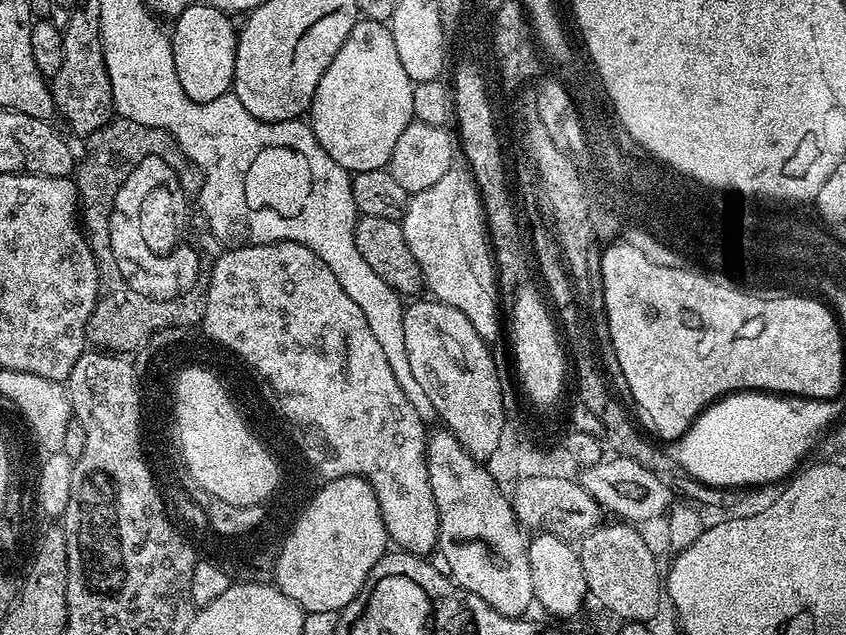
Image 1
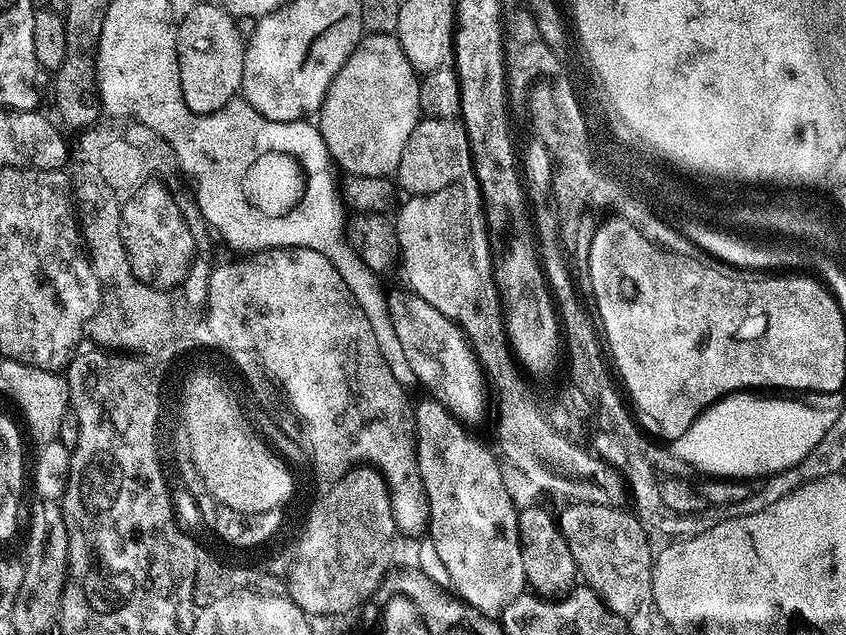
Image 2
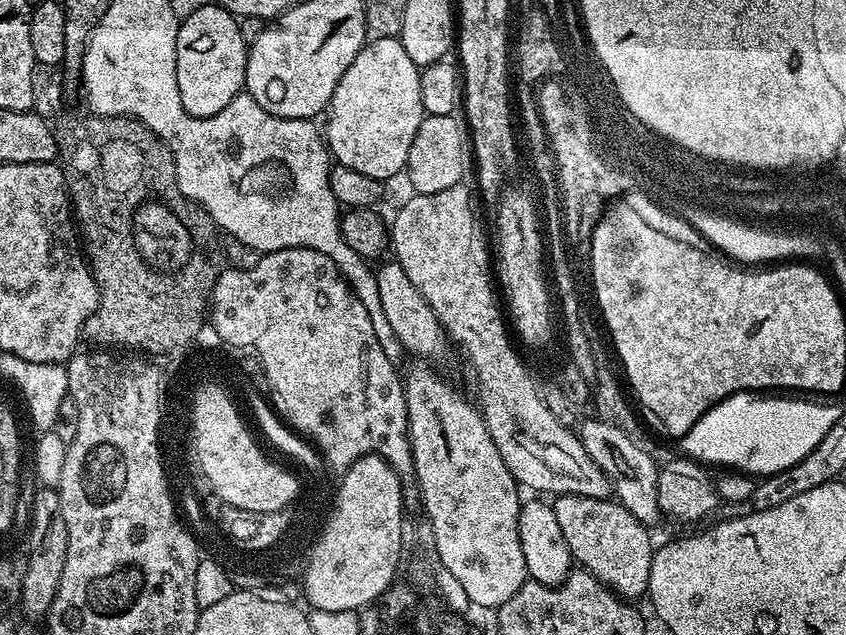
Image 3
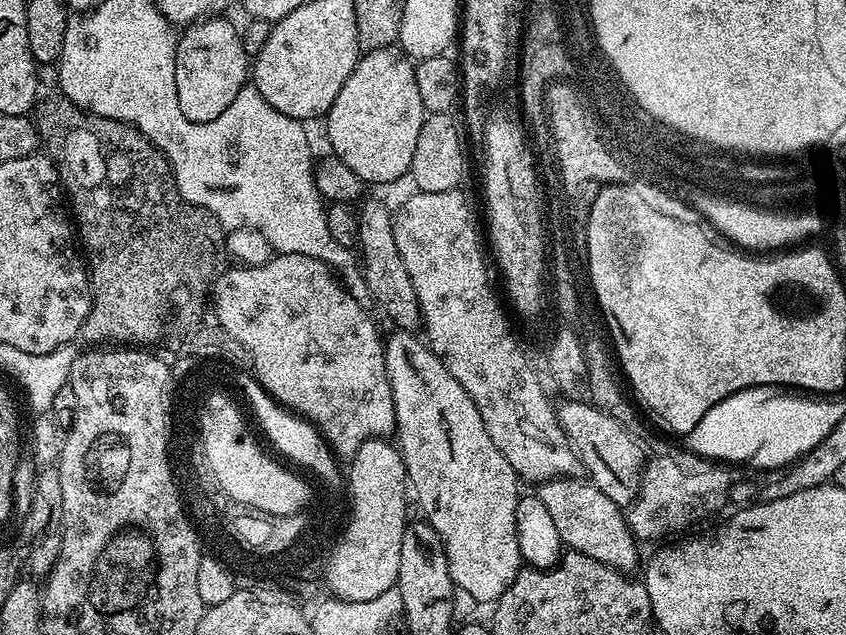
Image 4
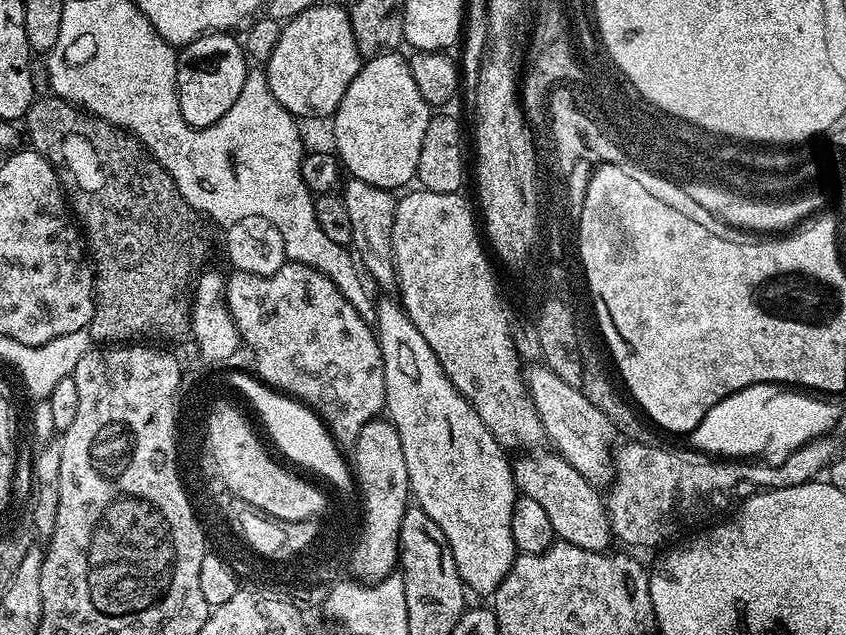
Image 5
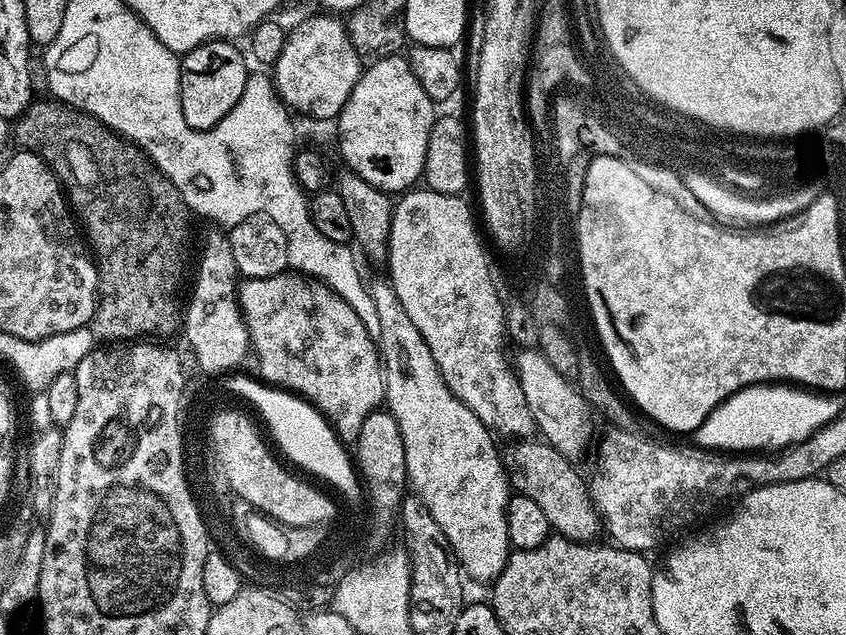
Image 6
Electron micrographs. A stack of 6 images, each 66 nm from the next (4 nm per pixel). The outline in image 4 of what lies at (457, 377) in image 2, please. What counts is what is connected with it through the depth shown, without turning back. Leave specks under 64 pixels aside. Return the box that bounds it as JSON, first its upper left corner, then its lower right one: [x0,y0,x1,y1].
[358,199,421,330]

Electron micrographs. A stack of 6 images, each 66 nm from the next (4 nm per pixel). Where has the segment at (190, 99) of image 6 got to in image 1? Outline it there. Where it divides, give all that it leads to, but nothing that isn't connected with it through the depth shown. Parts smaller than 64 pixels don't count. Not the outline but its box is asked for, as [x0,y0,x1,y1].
[170,6,236,106]

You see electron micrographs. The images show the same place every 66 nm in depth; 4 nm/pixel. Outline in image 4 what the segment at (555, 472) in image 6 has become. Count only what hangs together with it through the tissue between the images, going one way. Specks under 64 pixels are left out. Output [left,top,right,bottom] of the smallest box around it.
[539,478,640,573]

